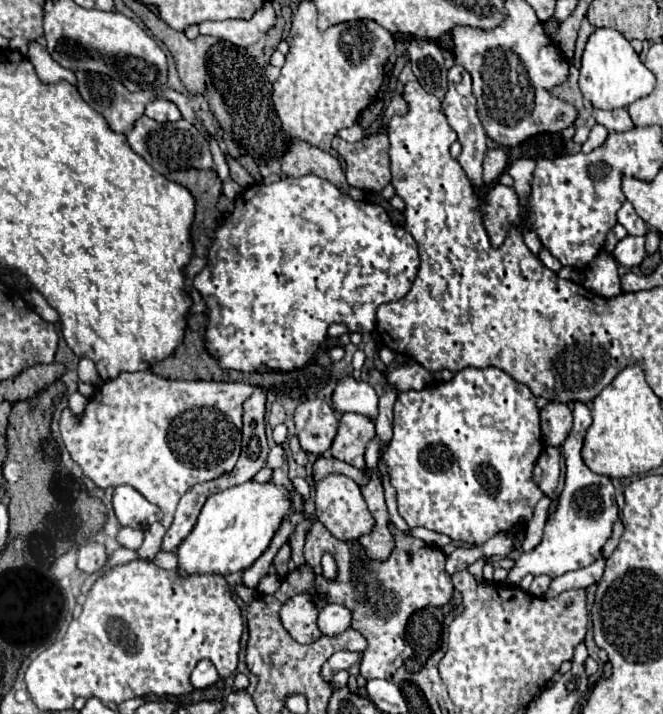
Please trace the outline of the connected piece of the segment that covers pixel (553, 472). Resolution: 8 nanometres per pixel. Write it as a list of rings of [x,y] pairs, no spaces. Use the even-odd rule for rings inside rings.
[[[545,448],[543,454],[539,456],[535,470],[533,470],[535,482],[539,484],[539,488],[543,490],[545,496],[553,498],[555,496],[555,488],[559,482],[559,450],[557,448]]]

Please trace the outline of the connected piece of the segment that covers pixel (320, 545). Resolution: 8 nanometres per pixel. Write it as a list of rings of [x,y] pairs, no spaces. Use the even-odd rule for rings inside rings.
[[[313,520],[313,528],[307,534],[307,542],[305,542],[305,560],[315,568],[317,574],[317,588],[319,592],[323,592],[329,602],[337,602],[347,606],[353,612],[353,628],[357,632],[361,632],[369,646],[363,652],[363,660],[361,660],[361,676],[365,680],[373,680],[373,678],[391,678],[395,674],[395,668],[398,669],[405,664],[406,660],[413,655],[412,648],[407,645],[405,648],[405,626],[409,616],[425,606],[445,606],[453,594],[453,584],[451,584],[451,576],[447,576],[443,572],[443,564],[445,564],[445,554],[437,548],[437,546],[429,546],[413,536],[403,536],[401,532],[395,532],[395,552],[391,554],[389,560],[385,562],[375,562],[375,560],[367,560],[363,556],[363,552],[359,552],[359,548],[355,548],[357,542],[341,542],[335,540],[331,536],[331,532],[327,528],[323,528],[323,524],[319,524],[317,520]],[[323,552],[331,552],[333,558],[337,560],[339,566],[339,580],[335,582],[327,582],[321,576],[321,568],[319,568],[319,560]]]

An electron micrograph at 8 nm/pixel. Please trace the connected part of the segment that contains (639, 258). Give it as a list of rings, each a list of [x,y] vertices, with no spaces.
[[[625,236],[617,246],[615,246],[615,260],[621,266],[635,268],[643,262],[645,258],[645,236]]]

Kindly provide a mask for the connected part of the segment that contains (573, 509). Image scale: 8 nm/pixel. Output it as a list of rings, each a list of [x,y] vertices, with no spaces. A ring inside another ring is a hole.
[[[573,404],[573,430],[571,436],[563,442],[563,456],[567,464],[565,488],[557,500],[557,510],[549,516],[543,532],[543,542],[533,552],[523,552],[515,566],[509,570],[505,584],[519,586],[527,574],[547,574],[557,578],[569,570],[589,566],[591,562],[603,558],[603,544],[611,538],[611,528],[619,518],[615,488],[607,476],[591,472],[581,456],[585,434],[591,426],[591,410],[587,404]]]

